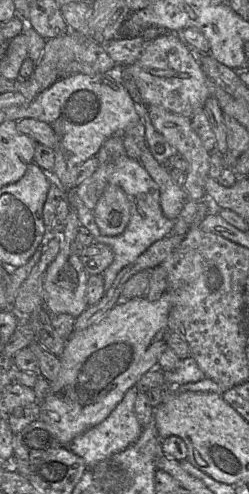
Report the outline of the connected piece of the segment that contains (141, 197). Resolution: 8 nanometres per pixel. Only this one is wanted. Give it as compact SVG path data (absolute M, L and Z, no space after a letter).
M114 135L108 138L101 145L95 157L98 160L97 169L76 187L76 191L85 206L93 211L103 190L109 184L120 186L127 194L130 202L130 220L124 232L114 237L101 237L101 243L108 245L114 252L113 262L103 273L104 289L106 291L112 286L117 274L123 268L133 263L154 242L171 233L176 219L169 219L164 216L160 205L158 185L139 160L127 155L122 135Z

